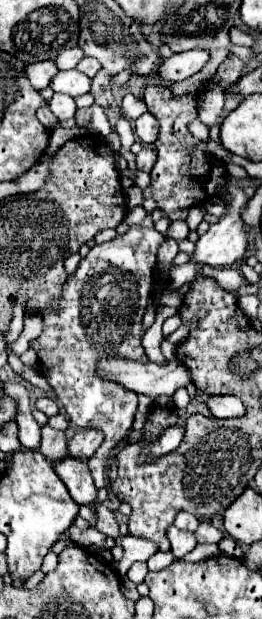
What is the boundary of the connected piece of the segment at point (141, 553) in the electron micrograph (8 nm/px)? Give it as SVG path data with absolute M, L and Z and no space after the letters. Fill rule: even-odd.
M124 536L122 548L124 548L124 558L120 562L116 562L120 576L124 576L126 570L134 562L146 562L156 552L156 544L152 540L142 540L142 538L134 538L134 536Z

